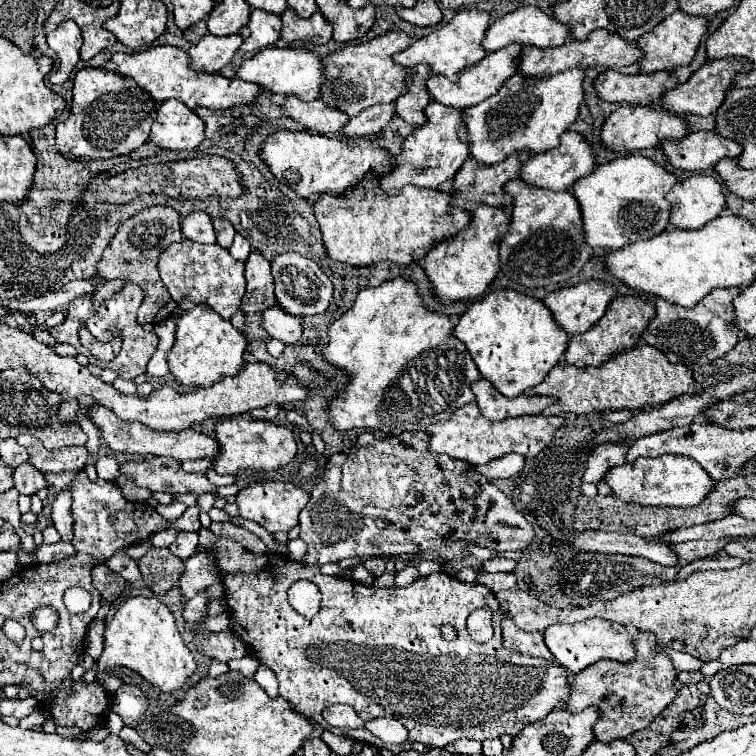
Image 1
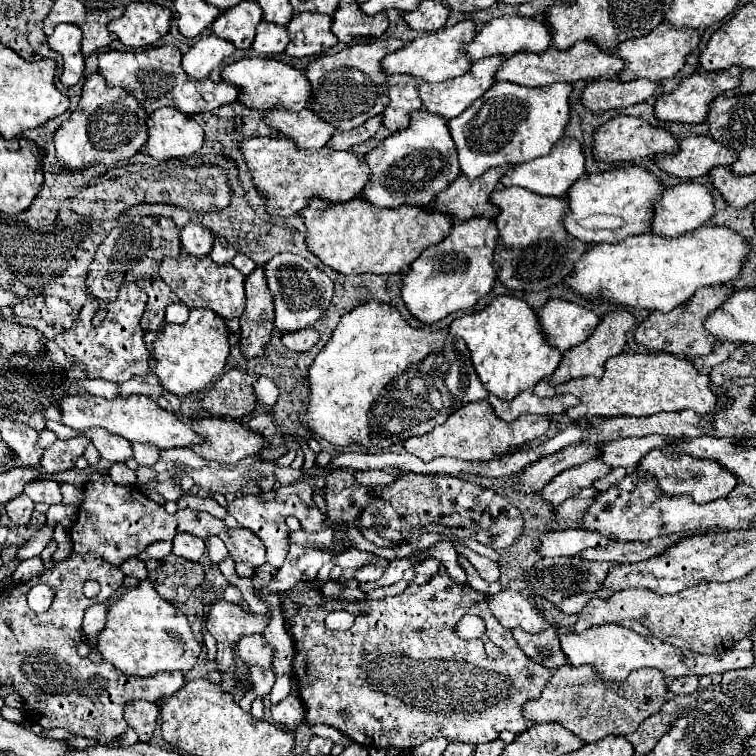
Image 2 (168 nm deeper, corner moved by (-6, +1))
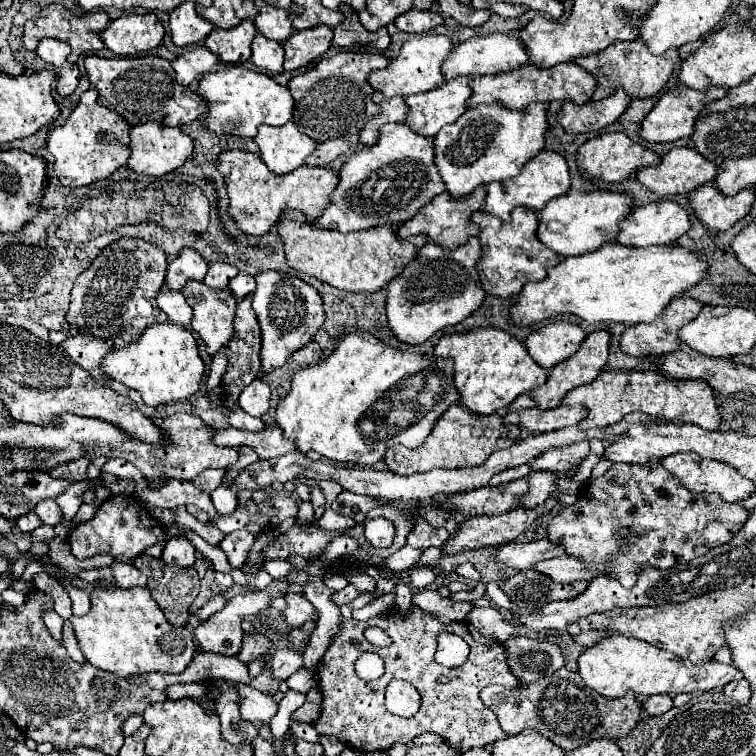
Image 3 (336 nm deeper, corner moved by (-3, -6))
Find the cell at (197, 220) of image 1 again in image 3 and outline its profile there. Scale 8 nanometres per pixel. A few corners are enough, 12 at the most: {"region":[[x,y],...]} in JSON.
{"region":[[185,247],[167,269],[167,287],[181,291],[187,279],[203,279],[207,263]]}

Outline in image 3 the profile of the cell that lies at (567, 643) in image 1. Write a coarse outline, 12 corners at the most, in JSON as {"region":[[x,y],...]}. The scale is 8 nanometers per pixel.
{"region":[[613,635],[587,647],[577,673],[603,697],[723,689],[737,669],[691,665]]}

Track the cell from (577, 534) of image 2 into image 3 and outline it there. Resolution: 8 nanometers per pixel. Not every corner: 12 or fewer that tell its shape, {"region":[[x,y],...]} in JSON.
{"region":[[549,539],[509,541],[497,557],[507,567],[527,571],[535,563],[565,555]]}

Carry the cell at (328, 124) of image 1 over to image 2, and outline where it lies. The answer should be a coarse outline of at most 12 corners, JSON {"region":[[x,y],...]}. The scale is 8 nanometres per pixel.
{"region":[[270,110],[264,122],[296,148],[322,148],[334,128],[310,110]]}

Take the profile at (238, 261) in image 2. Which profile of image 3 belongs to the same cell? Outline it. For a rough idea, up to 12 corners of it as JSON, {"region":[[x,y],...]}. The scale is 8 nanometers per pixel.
{"region":[[237,273],[229,289],[237,299],[255,291],[255,279],[249,273]]}

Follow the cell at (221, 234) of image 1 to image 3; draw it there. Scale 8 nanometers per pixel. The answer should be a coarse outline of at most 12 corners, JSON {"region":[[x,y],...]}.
{"region":[[211,263],[205,285],[227,289],[227,283],[239,273],[235,265]]}

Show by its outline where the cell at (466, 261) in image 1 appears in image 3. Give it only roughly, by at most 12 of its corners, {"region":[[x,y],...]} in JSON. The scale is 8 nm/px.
{"region":[[429,241],[387,285],[403,343],[469,317],[487,295],[481,243]]}

